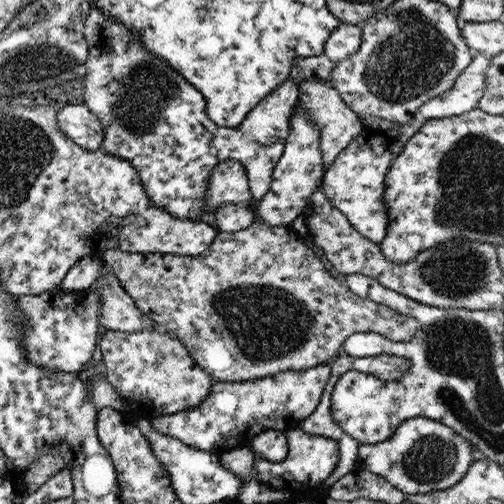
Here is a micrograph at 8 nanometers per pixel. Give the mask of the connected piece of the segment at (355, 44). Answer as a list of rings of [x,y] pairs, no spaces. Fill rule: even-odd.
[[[342,22],[326,39],[322,53],[325,54],[332,63],[337,64],[338,62],[342,62],[341,60],[357,53],[361,42],[361,27],[359,25]]]

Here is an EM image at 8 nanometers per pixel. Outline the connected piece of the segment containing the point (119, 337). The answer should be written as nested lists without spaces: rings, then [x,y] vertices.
[[[160,330],[142,332],[114,332],[106,331],[100,338],[98,344],[102,352],[102,360],[106,365],[106,376],[110,384],[118,391],[119,398],[130,408],[134,408],[138,414],[142,414],[146,419],[161,421],[164,415],[178,413],[184,410],[199,406],[210,394],[215,380],[190,356],[188,349],[182,342],[170,334],[170,332]]]

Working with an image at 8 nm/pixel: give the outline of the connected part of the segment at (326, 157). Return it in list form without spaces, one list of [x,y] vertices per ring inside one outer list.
[[[302,81],[297,89],[300,92],[298,107],[302,105],[307,108],[309,119],[319,128],[321,140],[321,153],[323,158],[323,170],[335,159],[335,156],[342,152],[356,137],[363,131],[361,118],[344,104],[337,90],[334,90],[328,83]]]

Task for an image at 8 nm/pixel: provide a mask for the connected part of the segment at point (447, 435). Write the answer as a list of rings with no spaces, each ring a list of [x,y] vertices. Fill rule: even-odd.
[[[414,417],[402,422],[398,426],[397,432],[390,439],[375,445],[361,444],[358,449],[357,460],[358,466],[383,476],[391,485],[394,485],[406,495],[428,494],[435,490],[446,490],[458,484],[475,460],[472,457],[473,449],[474,446],[472,446],[471,442],[463,439],[449,426],[428,418]]]

